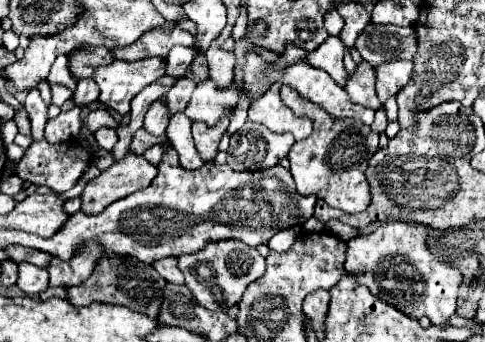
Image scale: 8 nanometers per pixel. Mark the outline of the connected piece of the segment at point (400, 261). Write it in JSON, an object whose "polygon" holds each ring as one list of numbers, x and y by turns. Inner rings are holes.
{"polygon":[[402,221,382,223,370,235,360,235,348,241,344,269,354,273,358,283,366,285,370,293,382,297,382,301,394,305,408,317,418,319,418,315,426,315,434,325,446,325,448,317,456,311,462,273,450,263,440,261,428,249,428,235,424,225]]}

